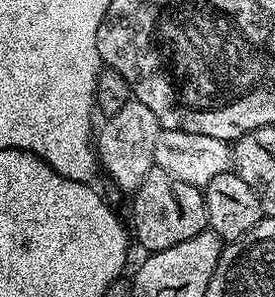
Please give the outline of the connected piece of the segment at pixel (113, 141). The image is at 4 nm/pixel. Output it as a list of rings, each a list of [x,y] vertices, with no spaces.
[[[132,98],[125,106],[121,106],[121,110],[117,110],[117,114],[106,117],[102,122],[103,129],[97,132],[98,163],[102,171],[103,168],[107,171],[114,187],[127,194],[134,193],[145,174],[149,174],[149,170],[155,167],[155,147],[161,131],[157,118],[149,106]]]

